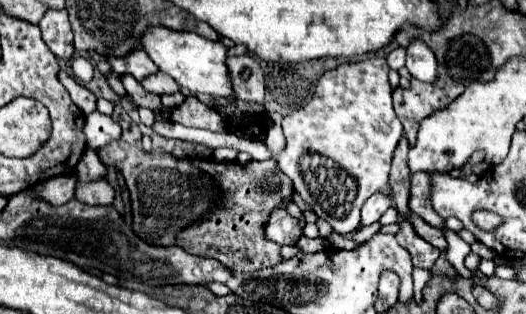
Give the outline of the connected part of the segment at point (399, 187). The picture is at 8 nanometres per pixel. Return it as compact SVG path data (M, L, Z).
M401 137L393 153L391 181L389 181L393 189L393 205L401 213L409 213L409 175L411 171L407 169L407 151L409 151L409 143L405 137Z

